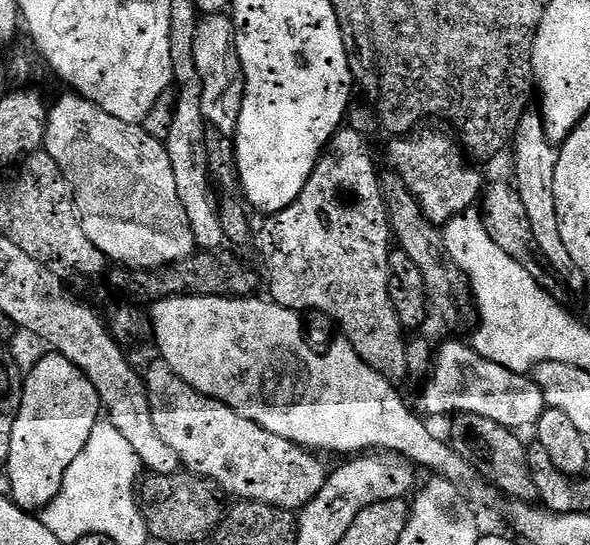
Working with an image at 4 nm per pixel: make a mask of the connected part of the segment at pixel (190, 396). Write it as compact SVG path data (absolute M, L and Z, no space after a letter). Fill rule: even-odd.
M155 360L143 371L144 387L150 400L150 412L154 416L154 424L161 434L162 440L174 448L180 457L180 465L187 473L201 479L216 483L225 495L245 502L261 502L277 506L283 510L299 512L322 492L324 482L329 471L319 462L317 455L311 449L298 446L295 442L286 440L282 436L274 436L274 432L266 432L254 420L246 420L234 408L206 396L195 390L182 376L170 368L163 360Z

